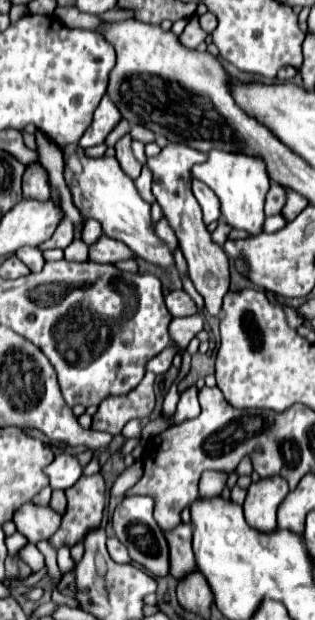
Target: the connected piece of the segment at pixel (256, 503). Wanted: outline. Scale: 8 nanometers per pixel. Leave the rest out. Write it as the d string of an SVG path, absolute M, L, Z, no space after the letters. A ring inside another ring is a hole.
M264 478L252 482L248 488L248 496L244 502L244 516L248 524L260 532L274 532L278 530L276 512L278 506L288 496L286 480L282 478Z

